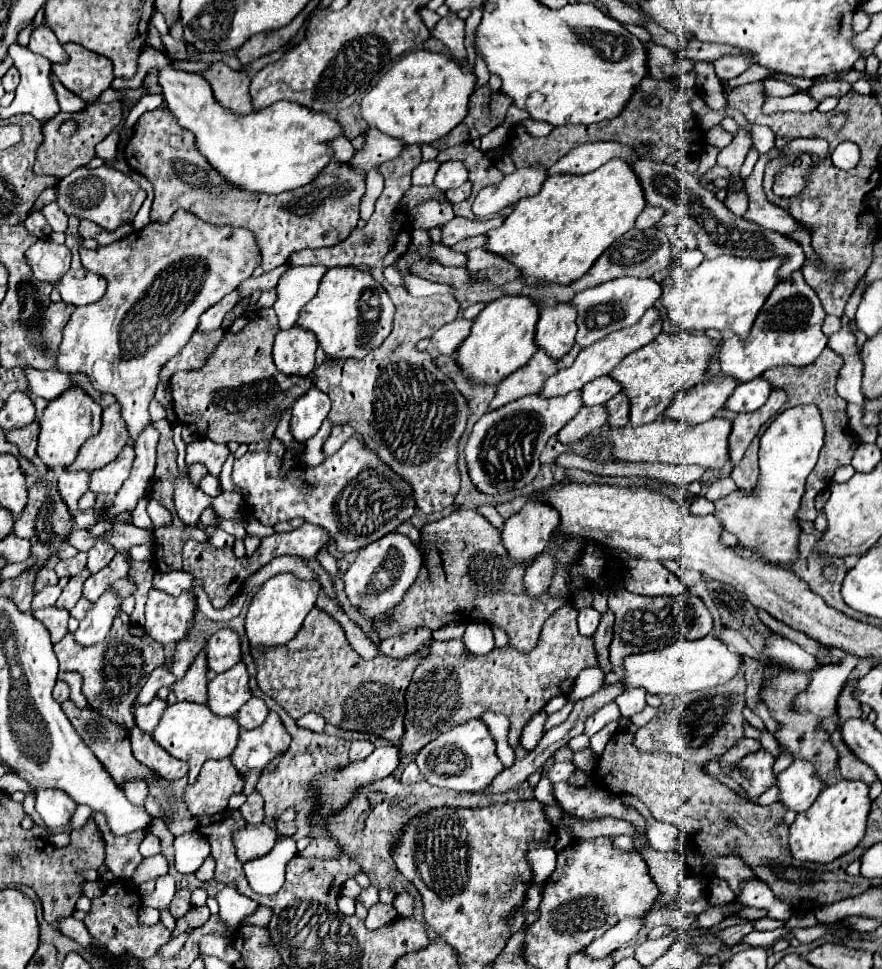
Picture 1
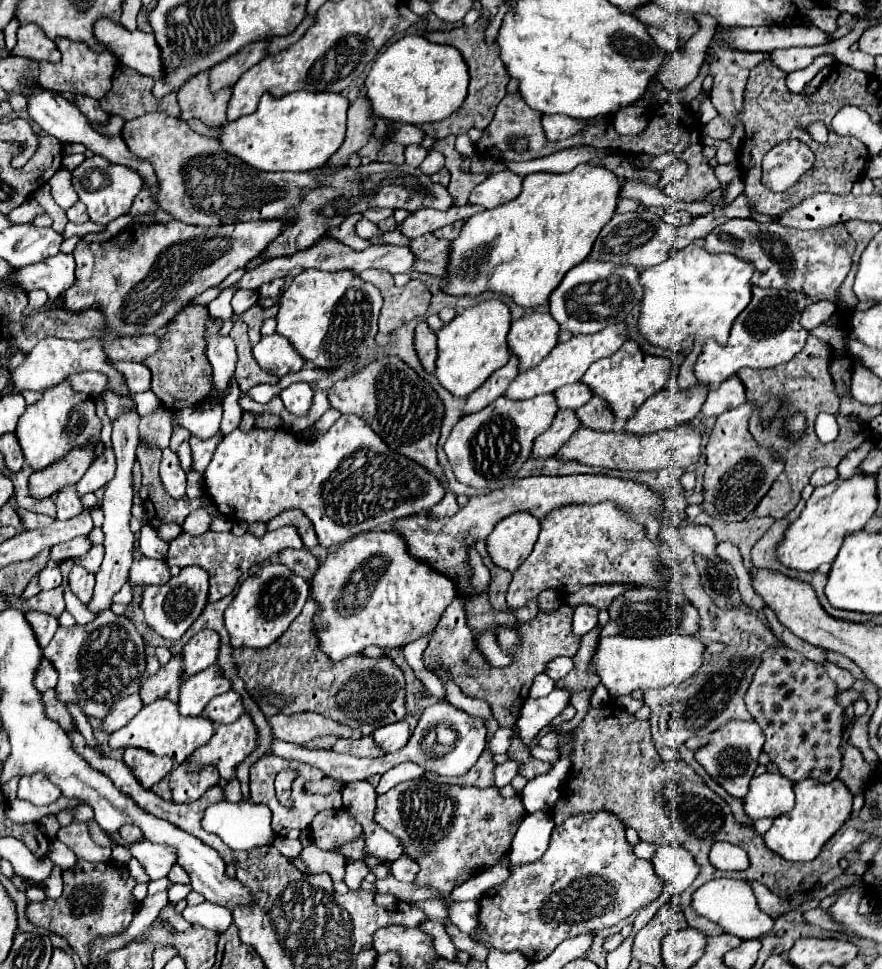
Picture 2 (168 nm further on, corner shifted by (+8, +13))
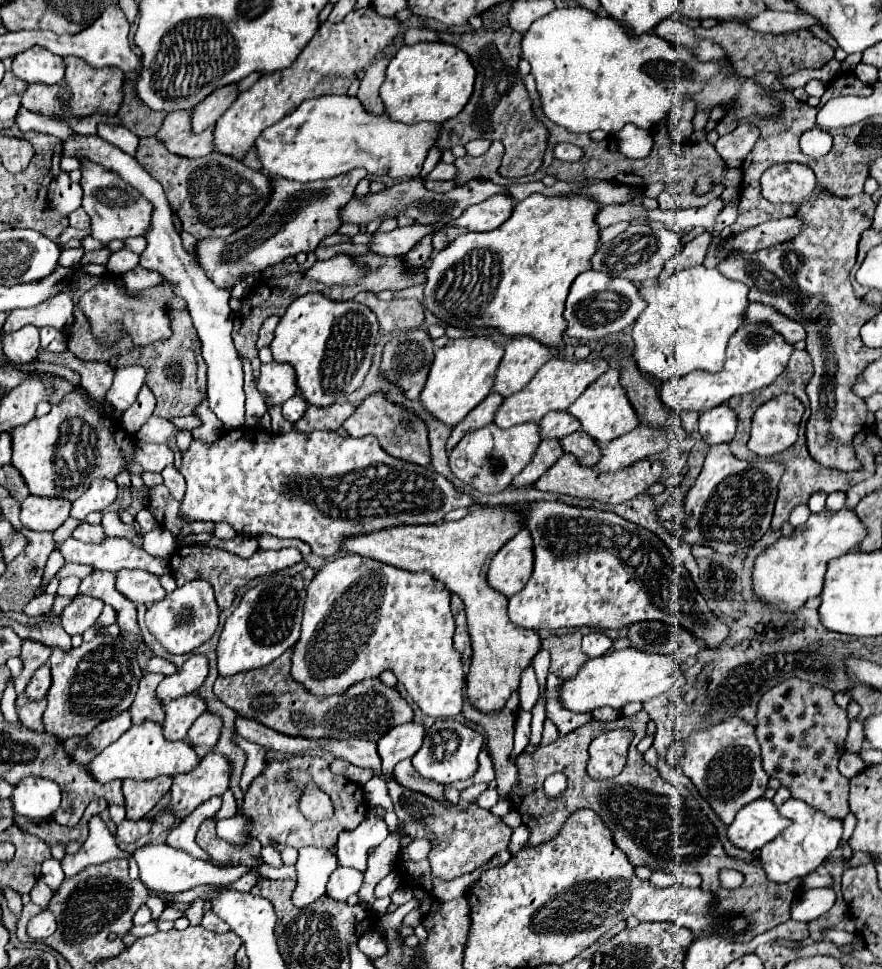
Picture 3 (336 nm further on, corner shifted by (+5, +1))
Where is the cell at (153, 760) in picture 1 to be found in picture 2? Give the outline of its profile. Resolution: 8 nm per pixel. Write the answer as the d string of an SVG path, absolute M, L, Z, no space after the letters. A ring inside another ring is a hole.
M126 748L124 750L124 762L132 768L136 778L144 788L152 788L158 784L166 774L170 774L174 762L172 758L148 754L148 750L136 750L136 748Z

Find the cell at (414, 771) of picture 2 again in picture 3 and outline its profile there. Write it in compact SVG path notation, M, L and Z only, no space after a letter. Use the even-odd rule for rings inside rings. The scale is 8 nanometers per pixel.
M373 812L367 814L361 826L357 826L353 832L341 832L337 840L337 856L339 866L355 868L365 872L367 870L367 858L369 850L383 842L387 836L387 824L373 816Z

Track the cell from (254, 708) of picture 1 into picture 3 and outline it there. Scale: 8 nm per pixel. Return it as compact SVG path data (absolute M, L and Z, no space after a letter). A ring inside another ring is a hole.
M205 712L189 728L187 742L194 747L195 752L202 759L217 744L219 732L221 732L221 718L217 714Z

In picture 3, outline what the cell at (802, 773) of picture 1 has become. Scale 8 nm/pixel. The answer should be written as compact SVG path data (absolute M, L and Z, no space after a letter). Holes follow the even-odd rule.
M759 798L737 812L735 820L727 826L727 838L733 846L755 852L787 826L791 822L779 816L777 806L767 798Z

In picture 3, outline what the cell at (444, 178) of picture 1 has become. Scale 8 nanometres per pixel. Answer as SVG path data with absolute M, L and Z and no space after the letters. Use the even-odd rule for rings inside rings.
M439 162L435 166L435 170L427 176L427 180L453 180L457 174L455 166L453 164L445 164L445 162Z

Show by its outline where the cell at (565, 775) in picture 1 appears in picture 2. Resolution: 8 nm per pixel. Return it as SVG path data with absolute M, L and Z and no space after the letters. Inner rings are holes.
M508 760L508 762L500 764L500 766L496 768L494 784L496 784L498 788L502 788L502 786L510 784L510 780L518 774L518 770L520 770L520 762L516 762L516 760Z

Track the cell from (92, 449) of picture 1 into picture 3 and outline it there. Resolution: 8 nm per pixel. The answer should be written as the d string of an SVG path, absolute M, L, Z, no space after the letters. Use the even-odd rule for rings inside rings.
M27 496L21 504L21 524L35 532L53 532L69 518L71 502L63 498Z

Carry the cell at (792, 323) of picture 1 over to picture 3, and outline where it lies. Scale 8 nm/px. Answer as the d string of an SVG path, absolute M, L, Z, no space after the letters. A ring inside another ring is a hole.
M749 324L733 334L725 354L725 366L721 372L707 374L707 372L691 372L683 378L667 380L661 386L661 402L665 402L673 412L681 414L687 410L705 412L715 406L725 404L729 398L739 394L755 392L763 386L769 386L787 366L791 352L795 346L787 344L779 334L775 334L765 324Z

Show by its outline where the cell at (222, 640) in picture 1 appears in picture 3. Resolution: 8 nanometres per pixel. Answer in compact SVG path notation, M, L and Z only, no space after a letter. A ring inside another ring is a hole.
M201 654L191 656L181 670L177 670L173 676L163 678L163 682L157 686L157 698L161 702L173 700L173 698L181 698L187 694L193 694L195 690L199 690L199 686L203 684L203 680L207 678L207 658Z

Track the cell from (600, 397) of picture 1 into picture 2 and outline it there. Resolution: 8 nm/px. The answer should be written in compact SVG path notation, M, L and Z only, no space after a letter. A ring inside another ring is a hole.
M574 382L574 384L562 386L554 394L556 394L560 410L566 410L566 408L576 410L576 408L580 408L582 404L586 404L592 398L592 392L588 390L588 386L584 386L584 382Z

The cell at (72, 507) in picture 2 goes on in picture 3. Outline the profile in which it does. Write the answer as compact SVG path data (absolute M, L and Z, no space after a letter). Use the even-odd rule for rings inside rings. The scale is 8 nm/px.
M81 524L73 530L73 538L89 544L99 544L105 538L105 532L101 526L91 526L91 524Z

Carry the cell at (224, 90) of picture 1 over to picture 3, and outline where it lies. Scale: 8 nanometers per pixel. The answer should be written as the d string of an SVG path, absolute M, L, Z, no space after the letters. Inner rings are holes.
M177 110L165 116L155 138L171 150L171 154L181 154L183 158L201 158L213 152L213 128L203 134L191 132L191 110Z

